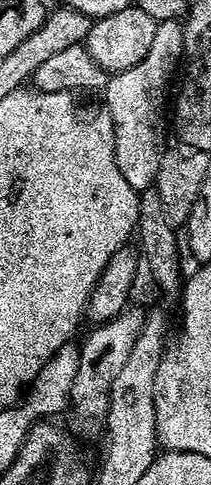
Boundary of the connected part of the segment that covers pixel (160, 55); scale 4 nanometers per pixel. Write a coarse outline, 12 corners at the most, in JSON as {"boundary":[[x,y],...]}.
{"boundary":[[179,20],[159,22],[148,56],[106,79],[116,168],[139,192],[168,146]]}

